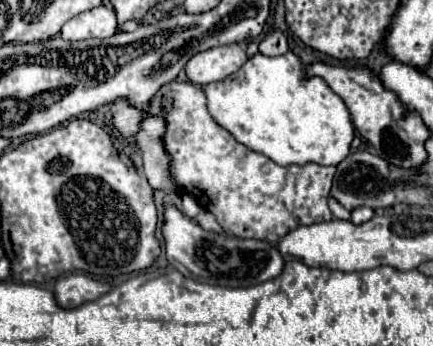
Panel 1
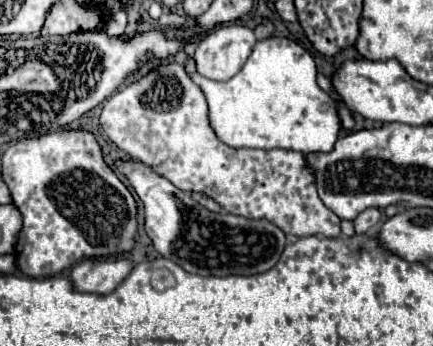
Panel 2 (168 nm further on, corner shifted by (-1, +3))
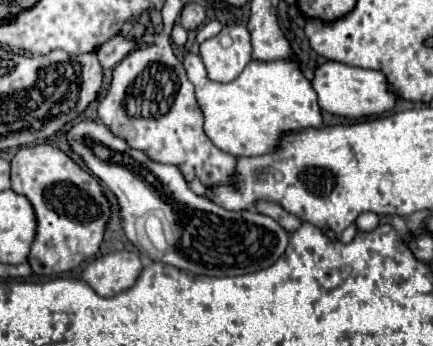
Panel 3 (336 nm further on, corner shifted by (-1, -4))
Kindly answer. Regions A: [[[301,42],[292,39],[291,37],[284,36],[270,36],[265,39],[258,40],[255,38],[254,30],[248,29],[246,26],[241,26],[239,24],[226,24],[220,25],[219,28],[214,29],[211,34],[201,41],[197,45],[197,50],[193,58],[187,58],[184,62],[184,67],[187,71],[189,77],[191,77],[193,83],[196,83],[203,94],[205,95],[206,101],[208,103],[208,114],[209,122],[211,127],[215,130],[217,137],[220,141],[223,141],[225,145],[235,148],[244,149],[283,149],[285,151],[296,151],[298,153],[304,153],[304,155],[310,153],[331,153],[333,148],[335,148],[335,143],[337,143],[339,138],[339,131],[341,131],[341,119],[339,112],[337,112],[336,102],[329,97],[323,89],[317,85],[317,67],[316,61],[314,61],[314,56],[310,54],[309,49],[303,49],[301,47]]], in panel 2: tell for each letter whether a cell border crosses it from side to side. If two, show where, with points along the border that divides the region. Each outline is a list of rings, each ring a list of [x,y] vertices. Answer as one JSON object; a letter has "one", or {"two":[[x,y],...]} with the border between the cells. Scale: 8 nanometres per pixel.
{"A":{"two":[[258,40],[240,69],[227,80],[213,80],[204,76],[195,68],[193,58]]}}

